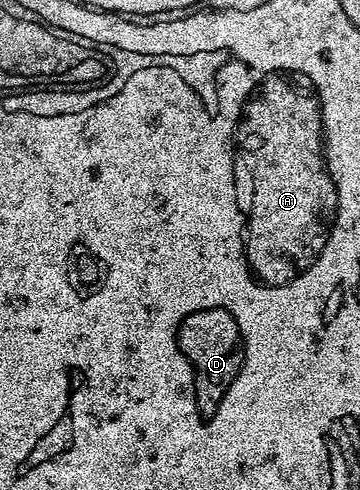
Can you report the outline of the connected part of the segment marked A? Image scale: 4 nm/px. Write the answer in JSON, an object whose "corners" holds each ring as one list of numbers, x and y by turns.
{"corners":[[298,73,269,75,259,84,255,94,248,99,243,107,243,115,239,119,239,126,235,129,235,184,237,185,237,197,245,208,247,264,251,267,255,278,266,283,268,287,282,287,285,283,298,280,304,271,308,271,319,260,319,254,323,252,327,238,331,236,331,225,335,222,335,210,339,206,337,205,337,189,333,185,325,162,324,135,325,107,321,102,320,92,308,75]]}

